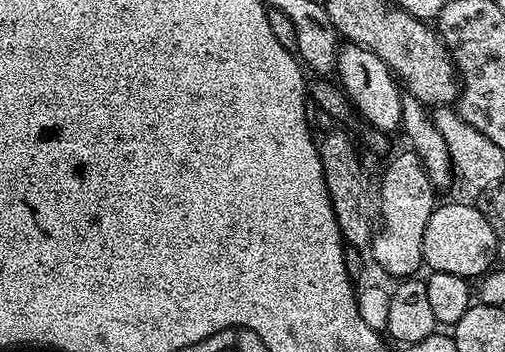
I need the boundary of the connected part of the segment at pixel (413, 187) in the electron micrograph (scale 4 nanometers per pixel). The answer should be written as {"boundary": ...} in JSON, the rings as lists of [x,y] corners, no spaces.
{"boundary":[[[405,151],[399,153],[387,165],[383,178],[379,181],[379,209],[377,205],[377,217],[383,220],[383,226],[378,226],[373,240],[369,246],[369,253],[375,256],[375,261],[394,279],[407,279],[421,269],[423,265],[423,240],[425,239],[425,223],[429,223],[429,215],[437,204],[437,188],[430,181],[429,175],[422,165],[422,161],[416,153]]]}

